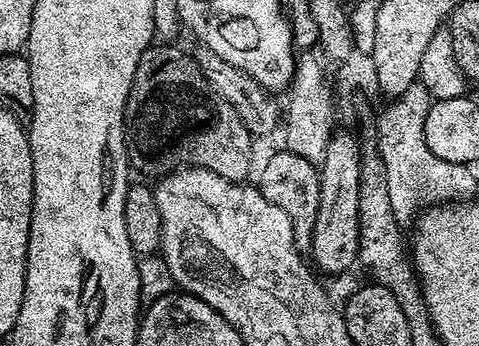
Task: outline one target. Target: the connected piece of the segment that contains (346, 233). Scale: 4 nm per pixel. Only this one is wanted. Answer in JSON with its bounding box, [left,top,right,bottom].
[311,130,361,275]

